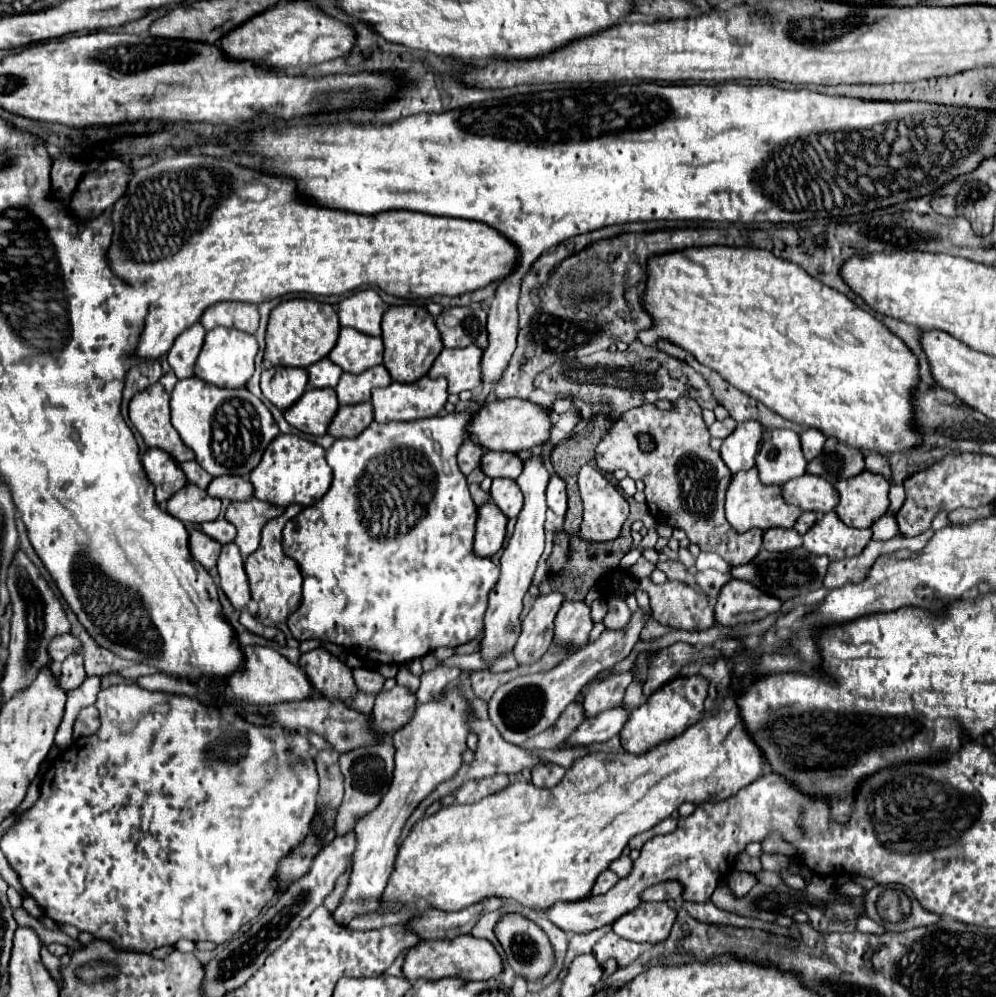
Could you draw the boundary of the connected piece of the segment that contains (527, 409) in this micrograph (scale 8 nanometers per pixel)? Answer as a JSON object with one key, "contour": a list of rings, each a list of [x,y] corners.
{"contour":[[[518,398],[486,402],[474,414],[474,420],[468,424],[468,434],[474,436],[484,450],[506,450],[506,452],[522,452],[542,446],[550,440],[550,430],[552,430],[550,408]]]}

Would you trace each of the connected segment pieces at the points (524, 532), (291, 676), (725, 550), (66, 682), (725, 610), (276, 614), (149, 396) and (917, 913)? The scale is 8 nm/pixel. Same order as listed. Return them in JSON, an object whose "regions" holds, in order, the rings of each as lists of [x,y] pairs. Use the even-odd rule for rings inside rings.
{"regions":[[[[538,456],[524,462],[524,470],[518,476],[518,486],[524,492],[524,508],[518,514],[518,522],[514,534],[500,558],[500,580],[490,590],[488,596],[488,610],[484,616],[484,634],[480,638],[478,654],[486,664],[492,664],[506,652],[512,652],[520,634],[520,612],[522,612],[522,598],[530,588],[536,564],[544,552],[544,514],[546,514],[546,486],[548,486],[548,470],[538,460]]],[[[246,646],[244,652],[246,652],[244,672],[242,674],[238,672],[228,680],[228,690],[236,698],[240,698],[252,706],[276,706],[282,702],[310,700],[310,694],[314,688],[312,688],[306,672],[300,666],[288,662],[282,654],[278,654],[276,650],[272,650],[268,646]]],[[[678,398],[672,404],[672,410],[658,410],[654,404],[642,404],[638,408],[628,410],[620,416],[618,422],[606,432],[606,436],[596,446],[596,464],[604,474],[612,474],[614,470],[626,470],[630,478],[644,482],[646,504],[656,520],[656,524],[666,524],[672,528],[680,528],[686,532],[688,540],[696,544],[702,552],[716,552],[730,566],[740,566],[750,562],[760,546],[762,546],[762,530],[750,530],[748,534],[738,534],[728,520],[724,518],[724,494],[730,484],[730,470],[724,466],[720,452],[710,448],[710,434],[702,420],[702,410],[692,398]],[[638,434],[650,434],[654,440],[654,450],[644,452],[638,446]]],[[[70,654],[70,658],[66,658],[62,662],[62,672],[60,672],[58,684],[64,690],[72,690],[72,688],[78,688],[84,682],[84,678],[86,678],[86,672],[84,672],[82,654]]],[[[730,580],[722,586],[714,612],[716,620],[738,614],[760,614],[760,618],[780,612],[782,602],[744,580]]],[[[290,504],[284,510],[282,516],[270,520],[262,530],[260,548],[254,554],[250,554],[246,558],[246,562],[244,562],[244,568],[246,568],[246,574],[248,574],[248,582],[250,582],[252,600],[258,604],[258,616],[262,620],[270,620],[274,624],[286,622],[288,616],[300,606],[300,600],[302,600],[302,574],[300,574],[300,568],[292,558],[288,558],[282,552],[282,528],[300,510],[302,510],[300,504]]],[[[152,384],[130,400],[128,414],[130,422],[150,448],[162,448],[182,464],[194,458],[194,452],[180,440],[180,434],[170,424],[168,402],[170,396],[162,384]]],[[[914,900],[914,910],[912,910],[912,914],[910,914],[908,920],[904,920],[904,922],[900,922],[900,924],[884,922],[884,928],[886,928],[888,932],[904,932],[904,930],[916,928],[916,926],[930,926],[934,924],[934,922],[938,922],[938,920],[940,920],[940,916],[932,914],[932,912],[928,912],[928,910],[922,910],[920,902]]]]}

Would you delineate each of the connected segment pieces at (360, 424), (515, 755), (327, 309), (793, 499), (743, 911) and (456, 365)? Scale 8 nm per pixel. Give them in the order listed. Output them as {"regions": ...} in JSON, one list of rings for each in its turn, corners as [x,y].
{"regions":[[[[352,404],[352,406],[340,406],[332,424],[328,426],[328,434],[332,438],[354,438],[358,436],[370,422],[374,420],[372,404]]],[[[474,720],[472,732],[476,732],[476,734],[478,734],[478,738],[480,738],[480,740],[478,740],[478,748],[476,748],[476,756],[474,756],[474,760],[472,760],[470,764],[462,764],[462,766],[460,766],[460,770],[458,770],[458,774],[456,774],[454,778],[450,778],[450,782],[442,782],[442,786],[438,786],[438,790],[434,790],[434,794],[430,794],[430,798],[424,798],[424,800],[416,806],[416,810],[412,812],[412,816],[408,818],[408,822],[406,822],[406,826],[404,826],[402,834],[400,834],[398,846],[400,846],[402,838],[406,838],[406,834],[410,832],[412,824],[424,816],[426,808],[428,808],[432,802],[436,802],[436,800],[440,800],[440,798],[444,798],[444,796],[448,796],[448,794],[456,792],[456,790],[458,790],[462,784],[466,784],[468,780],[478,780],[478,778],[494,776],[494,774],[498,774],[498,772],[512,774],[512,772],[520,772],[522,768],[528,768],[528,770],[530,770],[530,768],[534,768],[538,762],[544,762],[542,758],[530,756],[530,754],[526,754],[522,748],[518,748],[518,746],[514,746],[514,744],[506,742],[506,740],[498,734],[496,726],[494,726],[490,720]]],[[[284,300],[270,312],[268,332],[266,332],[266,360],[278,366],[308,368],[314,362],[328,356],[332,346],[338,340],[340,324],[338,314],[330,304],[312,302],[312,300]]],[[[804,474],[786,482],[782,486],[782,498],[786,504],[816,514],[826,514],[838,504],[836,488],[824,478],[812,474]]],[[[814,876],[804,890],[792,890],[786,884],[778,884],[774,888],[756,884],[746,896],[738,898],[732,894],[728,886],[718,886],[712,894],[712,902],[726,912],[734,912],[748,918],[768,920],[774,922],[778,916],[794,916],[798,910],[804,910],[810,916],[810,922],[820,932],[854,932],[856,930],[856,914],[864,914],[862,898],[848,898],[848,896],[834,896],[830,890],[834,886],[834,880],[830,876]]],[[[478,346],[466,348],[444,348],[430,368],[430,378],[444,376],[448,380],[448,392],[460,394],[462,390],[480,388],[480,358]]]]}

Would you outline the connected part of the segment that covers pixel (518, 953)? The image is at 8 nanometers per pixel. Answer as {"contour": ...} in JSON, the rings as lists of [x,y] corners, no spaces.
{"contour":[[[512,912],[512,914],[504,914],[496,928],[494,928],[494,934],[498,938],[498,942],[502,944],[504,952],[506,952],[506,958],[508,958],[508,964],[514,968],[514,972],[526,980],[538,980],[542,978],[544,974],[550,972],[550,968],[554,966],[554,952],[552,952],[552,946],[550,946],[550,940],[548,936],[544,934],[542,928],[538,928],[530,918],[526,918],[524,914],[518,914],[518,912]]]}

